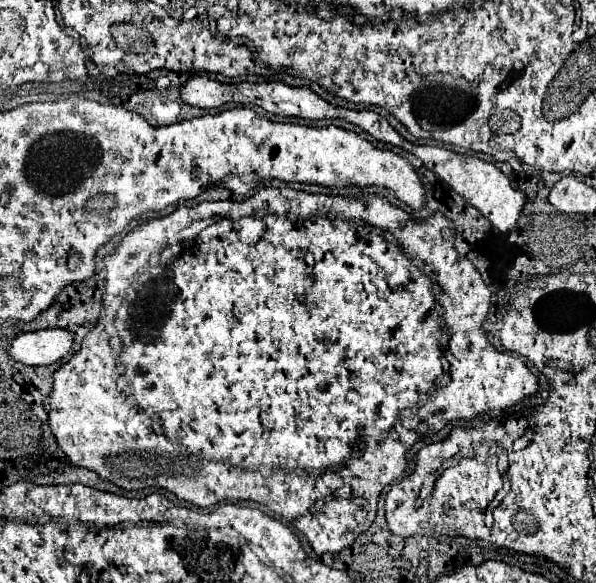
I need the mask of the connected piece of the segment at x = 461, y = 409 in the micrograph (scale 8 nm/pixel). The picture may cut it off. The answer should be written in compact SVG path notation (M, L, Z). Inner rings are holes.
M281 188L277 190L277 194L273 190L271 194L265 196L267 198L263 198L263 192L259 192L240 202L205 201L195 208L179 206L175 212L151 220L147 224L141 224L131 234L127 234L117 252L105 258L107 290L103 296L103 312L97 328L93 328L91 334L85 336L81 350L73 354L71 360L65 362L55 372L53 392L51 396L47 396L43 404L47 406L53 434L71 464L89 468L97 472L101 478L117 484L119 488L125 490L143 490L149 486L163 488L173 492L179 500L187 500L197 506L215 506L225 500L239 500L239 502L249 500L265 504L275 514L291 522L297 530L301 530L307 536L313 552L321 556L325 552L339 552L347 548L361 532L365 532L373 524L379 494L387 484L391 484L403 474L407 464L405 454L415 442L437 433L453 418L469 420L487 410L507 408L511 404L517 404L521 398L537 392L537 378L535 374L529 372L523 360L497 352L485 338L481 322L485 322L489 312L491 290L483 282L477 268L467 258L459 256L459 252L453 248L455 228L453 222L445 218L441 212L435 212L433 216L429 216L429 220L417 224L415 220L409 218L407 212L391 206L387 198L377 194L361 198L341 198L341 196L307 194L293 188ZM123 304L125 304L123 326L115 326L115 314Z

